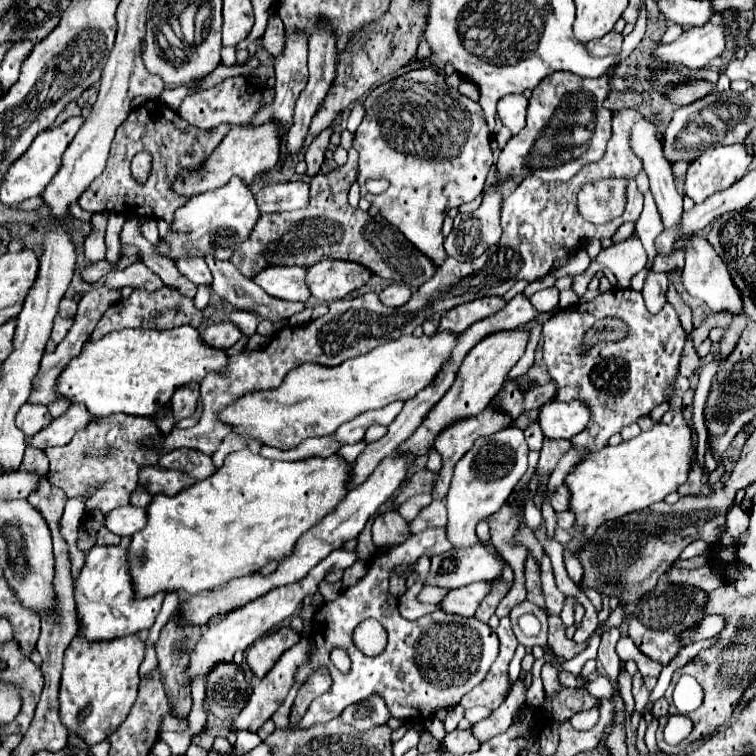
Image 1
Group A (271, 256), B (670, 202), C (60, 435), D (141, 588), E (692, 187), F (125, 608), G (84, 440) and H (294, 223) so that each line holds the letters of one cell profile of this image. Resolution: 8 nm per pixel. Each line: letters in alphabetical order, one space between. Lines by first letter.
A H
B
C
D
E
F
G

